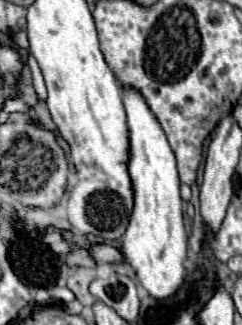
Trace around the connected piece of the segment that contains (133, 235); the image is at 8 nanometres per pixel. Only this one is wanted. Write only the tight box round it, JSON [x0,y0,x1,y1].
[121,86,187,298]

